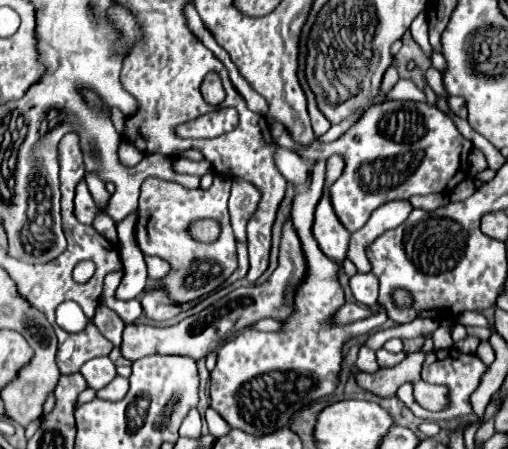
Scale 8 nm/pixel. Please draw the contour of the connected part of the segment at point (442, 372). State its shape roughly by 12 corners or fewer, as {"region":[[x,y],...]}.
{"region":[[458,349],[430,351],[422,381],[450,389],[452,405],[422,409],[410,383],[396,396],[420,419],[472,413],[470,395],[488,365]]}

